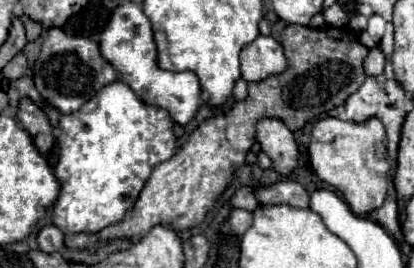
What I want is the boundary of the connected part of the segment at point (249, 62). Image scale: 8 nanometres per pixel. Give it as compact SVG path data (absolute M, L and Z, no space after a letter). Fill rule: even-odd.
M257 36L241 50L241 76L247 82L263 80L287 68L281 44L271 36Z

